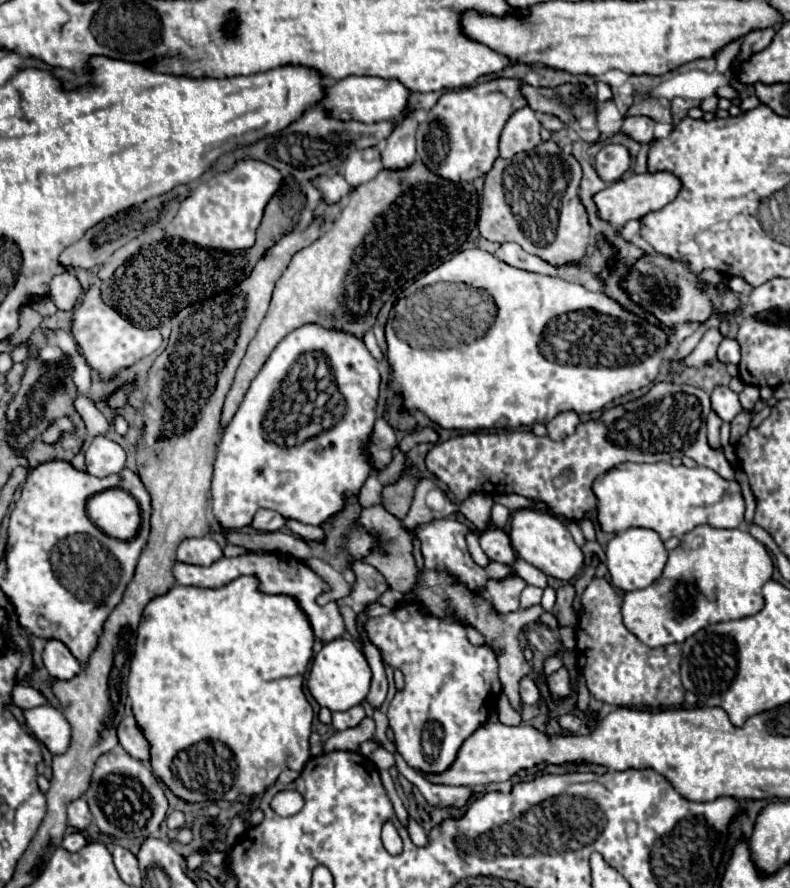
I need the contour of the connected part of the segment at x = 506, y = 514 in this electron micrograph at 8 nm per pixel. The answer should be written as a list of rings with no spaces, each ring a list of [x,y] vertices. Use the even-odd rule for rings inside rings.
[[[494,504],[492,506],[492,526],[504,528],[508,518],[510,518],[510,510],[506,506],[502,506],[502,504]]]

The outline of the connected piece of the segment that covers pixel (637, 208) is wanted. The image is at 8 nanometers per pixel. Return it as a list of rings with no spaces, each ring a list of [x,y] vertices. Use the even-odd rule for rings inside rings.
[[[658,170],[658,172],[644,172],[644,174],[630,174],[628,178],[622,178],[614,184],[610,184],[606,190],[598,192],[594,196],[594,202],[598,206],[600,218],[612,222],[616,228],[624,226],[628,220],[642,218],[648,212],[660,210],[666,204],[670,204],[682,190],[682,182],[674,172]]]

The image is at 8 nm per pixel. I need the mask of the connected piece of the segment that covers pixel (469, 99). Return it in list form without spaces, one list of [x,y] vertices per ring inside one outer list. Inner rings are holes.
[[[494,78],[442,94],[418,126],[416,150],[422,164],[430,172],[436,172],[436,176],[452,182],[472,182],[488,174],[498,158],[498,138],[506,120],[524,106],[526,100],[520,96],[520,82],[510,78]]]

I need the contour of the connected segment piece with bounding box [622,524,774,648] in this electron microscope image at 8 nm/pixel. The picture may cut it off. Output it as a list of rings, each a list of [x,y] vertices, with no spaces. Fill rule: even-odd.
[[[708,524],[696,526],[692,532],[684,534],[680,546],[670,552],[662,576],[652,586],[624,592],[624,626],[650,648],[668,646],[672,642],[680,644],[710,624],[760,612],[760,608],[764,608],[762,586],[772,578],[772,572],[774,566],[766,546],[750,532],[740,528],[714,528]],[[682,582],[692,584],[692,592],[696,592],[692,612],[676,612],[674,608],[676,596],[672,596],[672,588]]]

